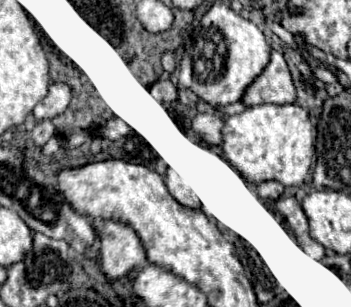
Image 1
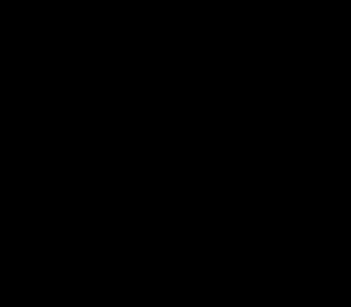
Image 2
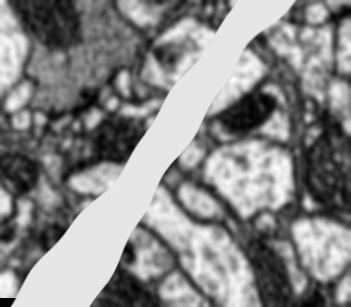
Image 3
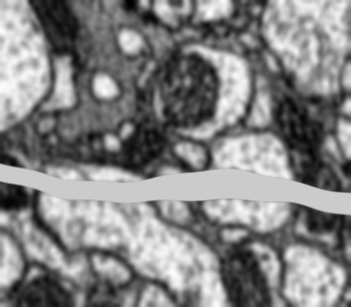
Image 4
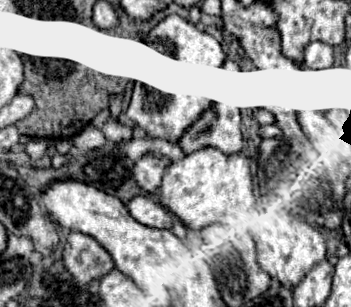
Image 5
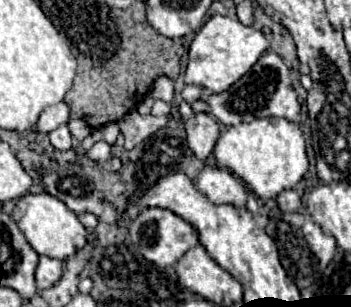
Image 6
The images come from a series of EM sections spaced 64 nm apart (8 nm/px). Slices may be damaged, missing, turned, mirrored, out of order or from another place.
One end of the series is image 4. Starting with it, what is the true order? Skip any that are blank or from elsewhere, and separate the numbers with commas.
4, 1, 5, 3, 6

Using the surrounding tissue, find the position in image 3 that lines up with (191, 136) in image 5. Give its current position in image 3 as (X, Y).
(238, 120)

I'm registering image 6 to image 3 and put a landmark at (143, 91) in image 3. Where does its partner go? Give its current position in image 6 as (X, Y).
(187, 95)

